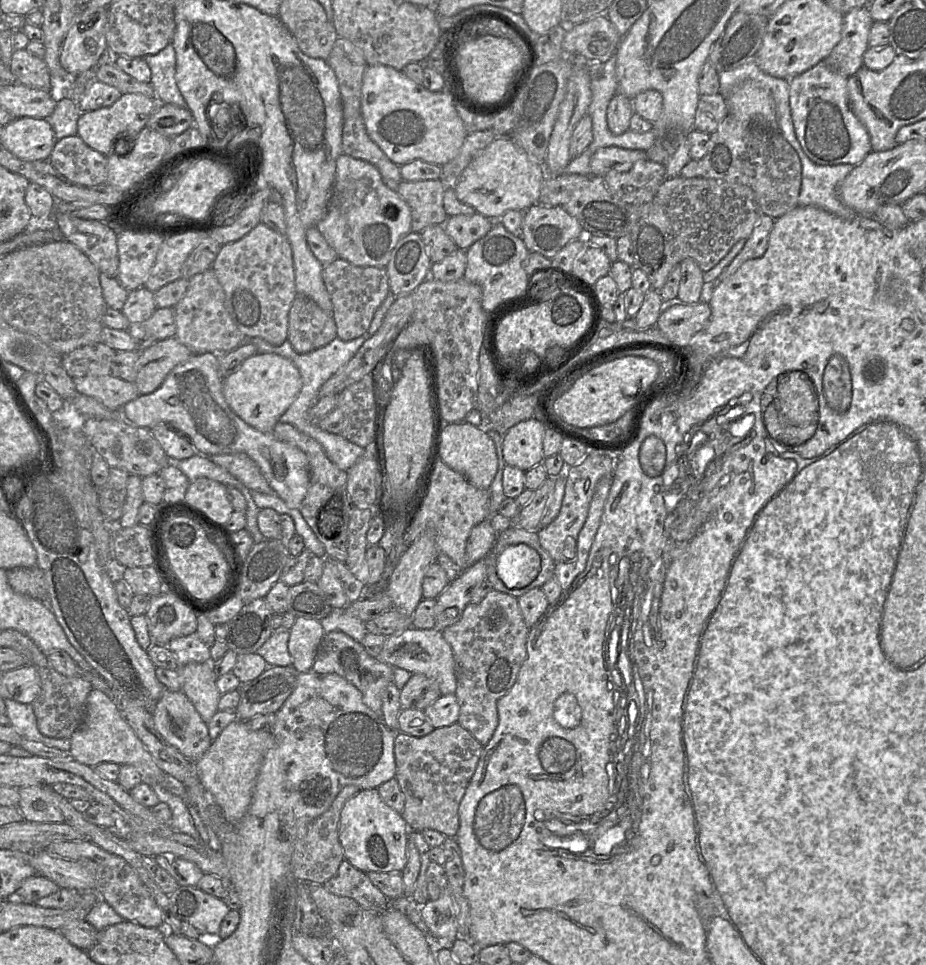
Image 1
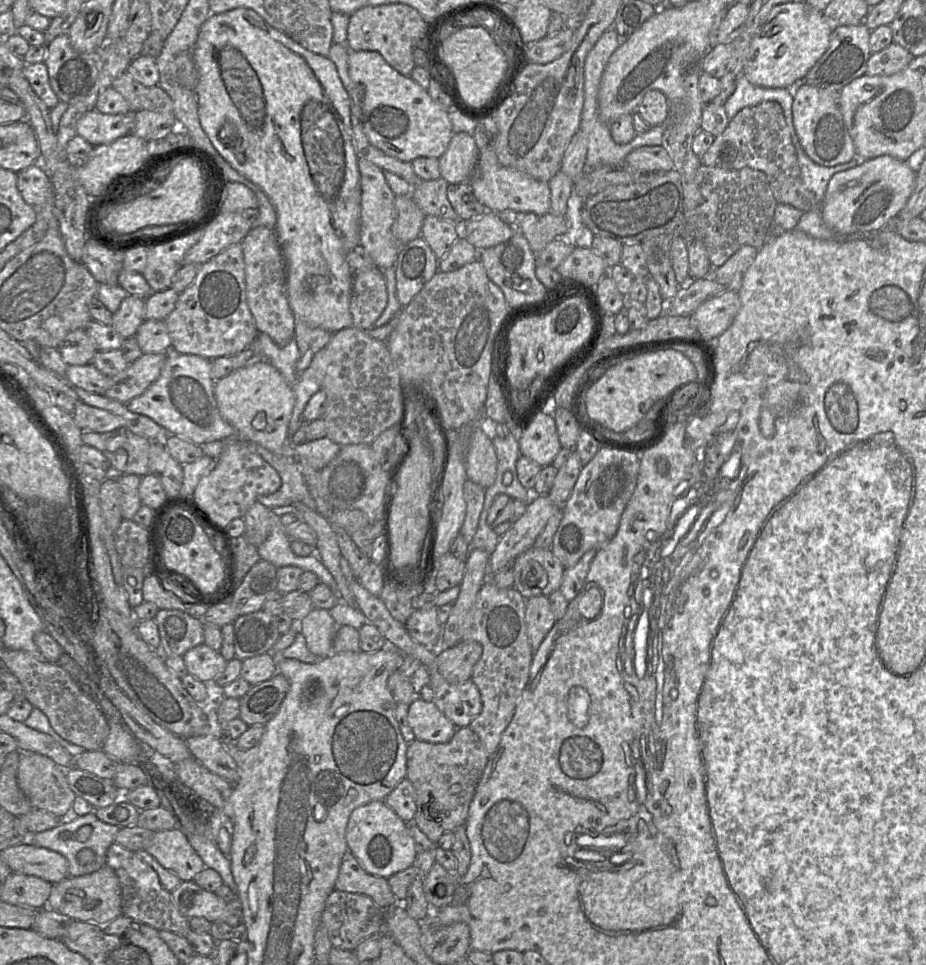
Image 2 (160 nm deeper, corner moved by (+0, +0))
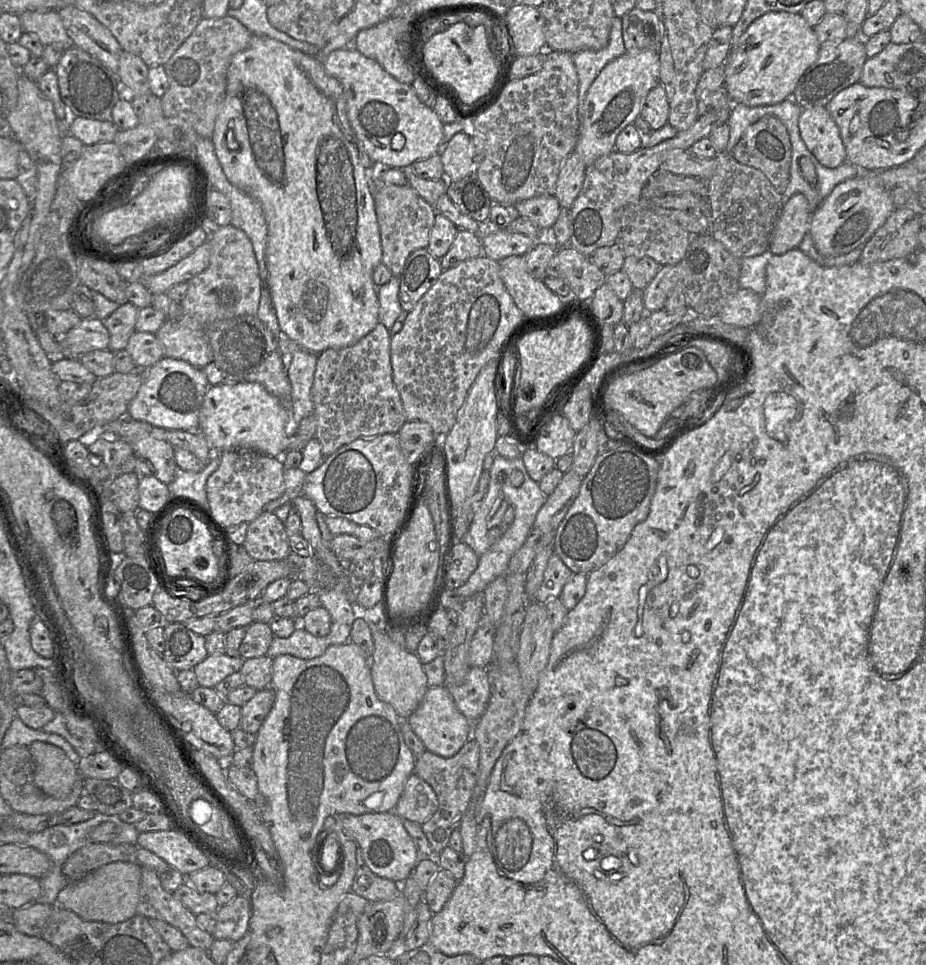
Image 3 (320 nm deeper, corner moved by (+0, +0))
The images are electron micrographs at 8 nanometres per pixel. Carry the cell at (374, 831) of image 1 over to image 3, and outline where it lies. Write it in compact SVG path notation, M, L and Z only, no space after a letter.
M394 811L360 815L341 813L330 817L342 826L346 836L356 841L366 865L374 874L399 885L411 875L421 855L404 828L402 819Z

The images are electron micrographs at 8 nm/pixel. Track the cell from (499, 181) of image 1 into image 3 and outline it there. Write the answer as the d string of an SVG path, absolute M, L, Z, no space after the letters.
M546 194L518 202L512 210L516 215L528 218L541 230L547 231L556 222L561 207L554 195Z

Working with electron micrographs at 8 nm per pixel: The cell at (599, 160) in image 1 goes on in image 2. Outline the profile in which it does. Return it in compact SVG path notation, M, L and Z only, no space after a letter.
M662 145L632 150L625 158L625 165L641 172L669 171L674 168L672 159Z

